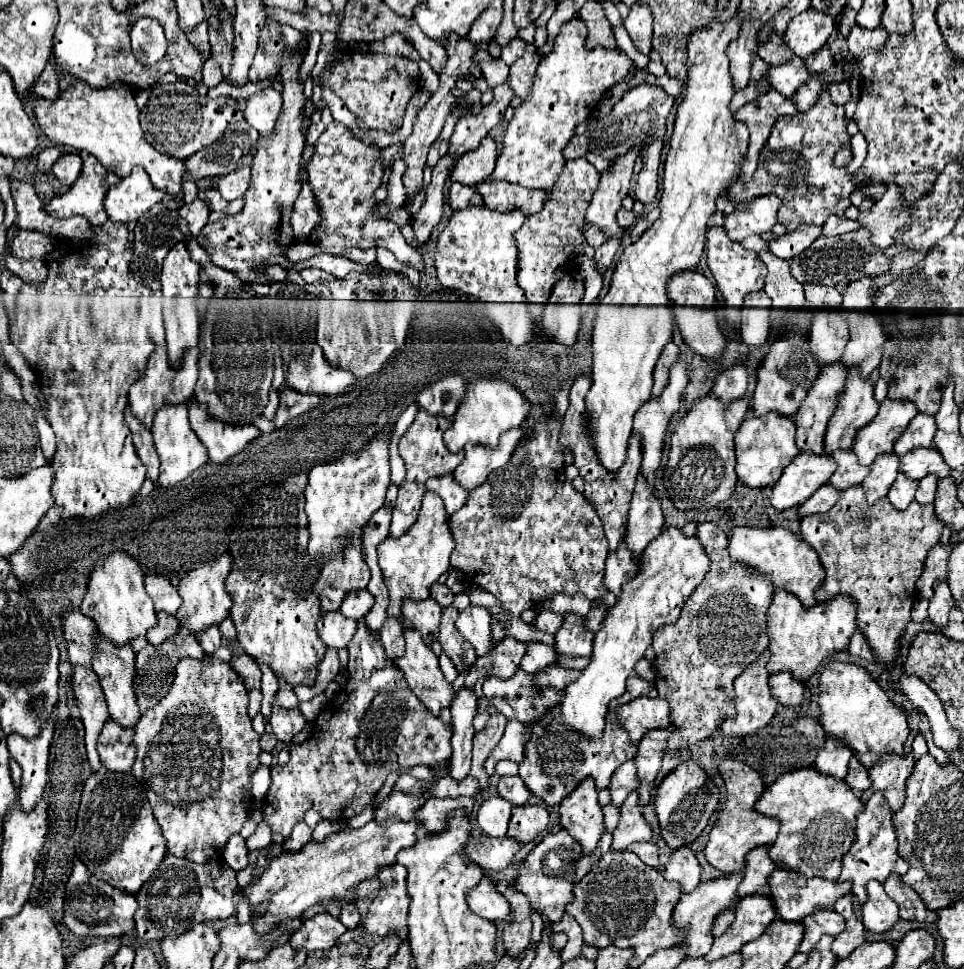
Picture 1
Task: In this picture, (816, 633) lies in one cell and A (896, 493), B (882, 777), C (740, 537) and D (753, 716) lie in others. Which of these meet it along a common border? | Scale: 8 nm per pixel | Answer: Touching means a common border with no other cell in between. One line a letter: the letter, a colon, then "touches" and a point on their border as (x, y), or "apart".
A: apart
B: apart
C: touches (796, 596)
D: touches (767, 662)

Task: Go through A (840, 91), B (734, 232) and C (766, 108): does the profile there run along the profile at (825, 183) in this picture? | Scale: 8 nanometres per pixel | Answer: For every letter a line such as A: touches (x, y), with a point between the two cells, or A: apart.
A: touches (831, 98)
B: touches (762, 195)
C: touches (763, 146)

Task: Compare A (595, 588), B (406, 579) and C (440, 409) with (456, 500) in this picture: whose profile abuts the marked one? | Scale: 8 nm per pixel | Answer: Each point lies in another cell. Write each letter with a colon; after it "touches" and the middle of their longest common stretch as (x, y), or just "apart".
A: touches (463, 504)
B: touches (441, 499)
C: apart

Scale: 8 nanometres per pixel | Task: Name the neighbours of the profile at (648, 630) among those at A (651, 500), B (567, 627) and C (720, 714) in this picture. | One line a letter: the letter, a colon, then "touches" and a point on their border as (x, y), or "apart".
A: touches (650, 542)
B: touches (592, 644)
C: touches (691, 592)

